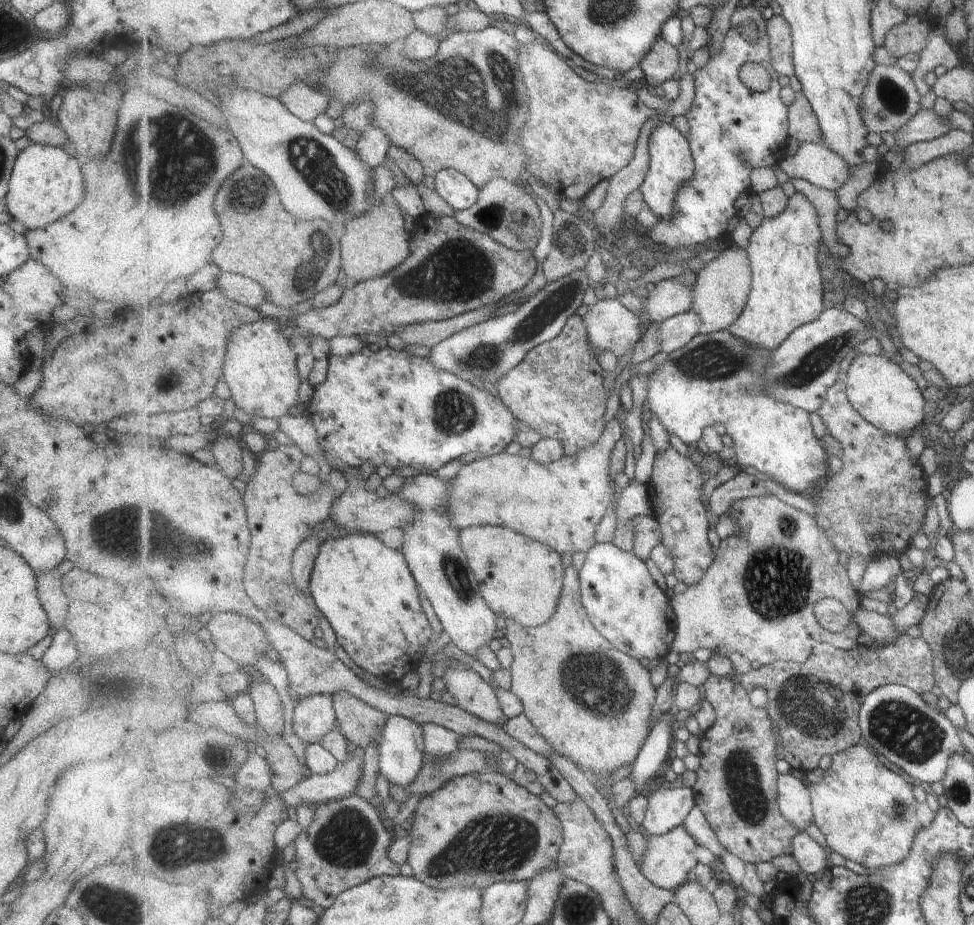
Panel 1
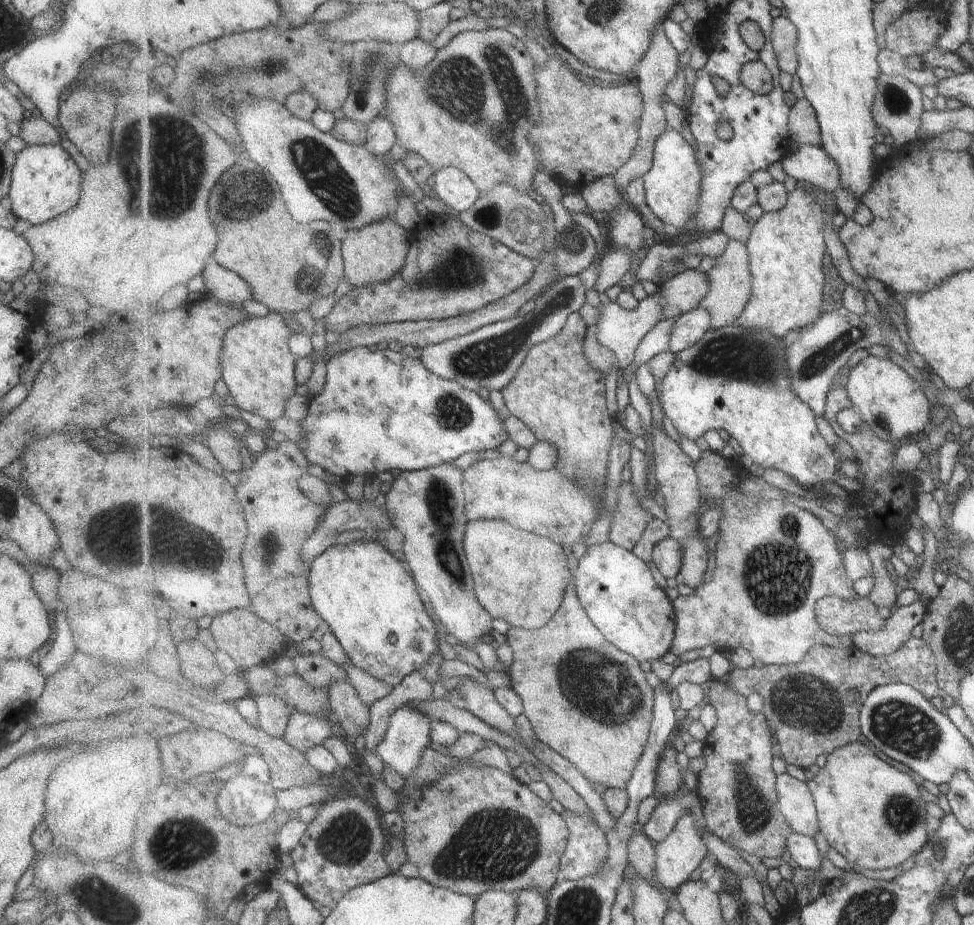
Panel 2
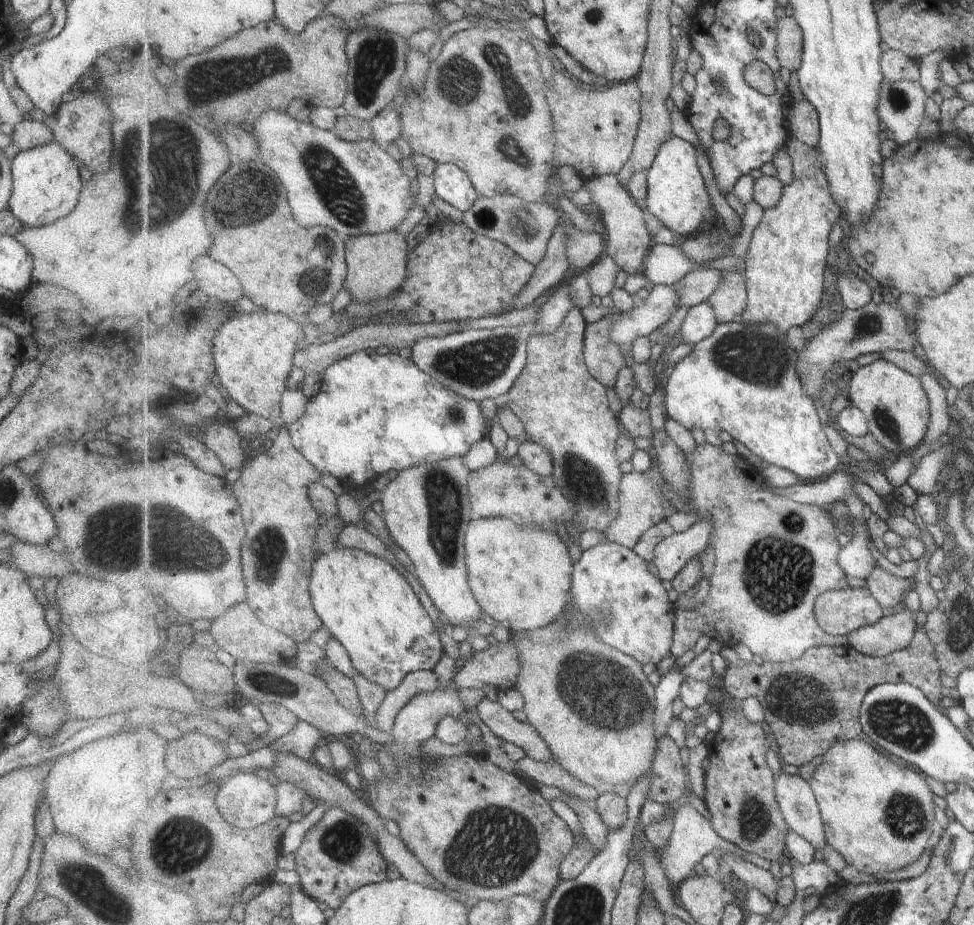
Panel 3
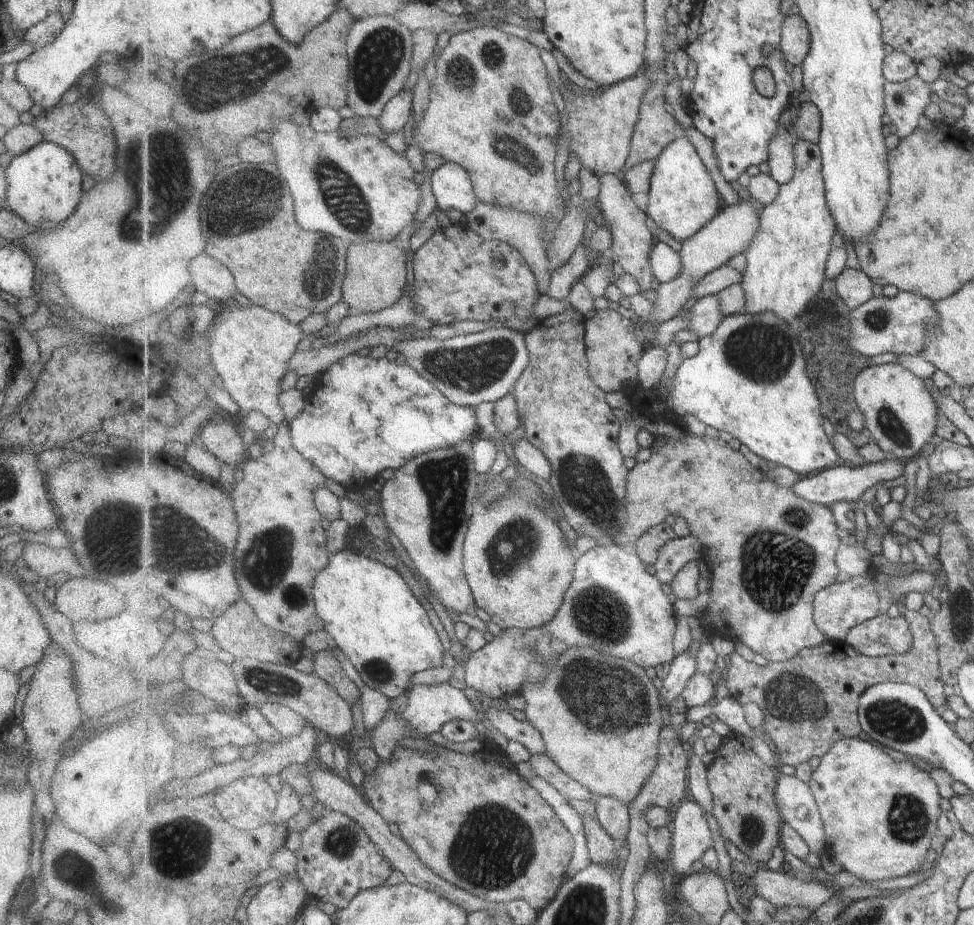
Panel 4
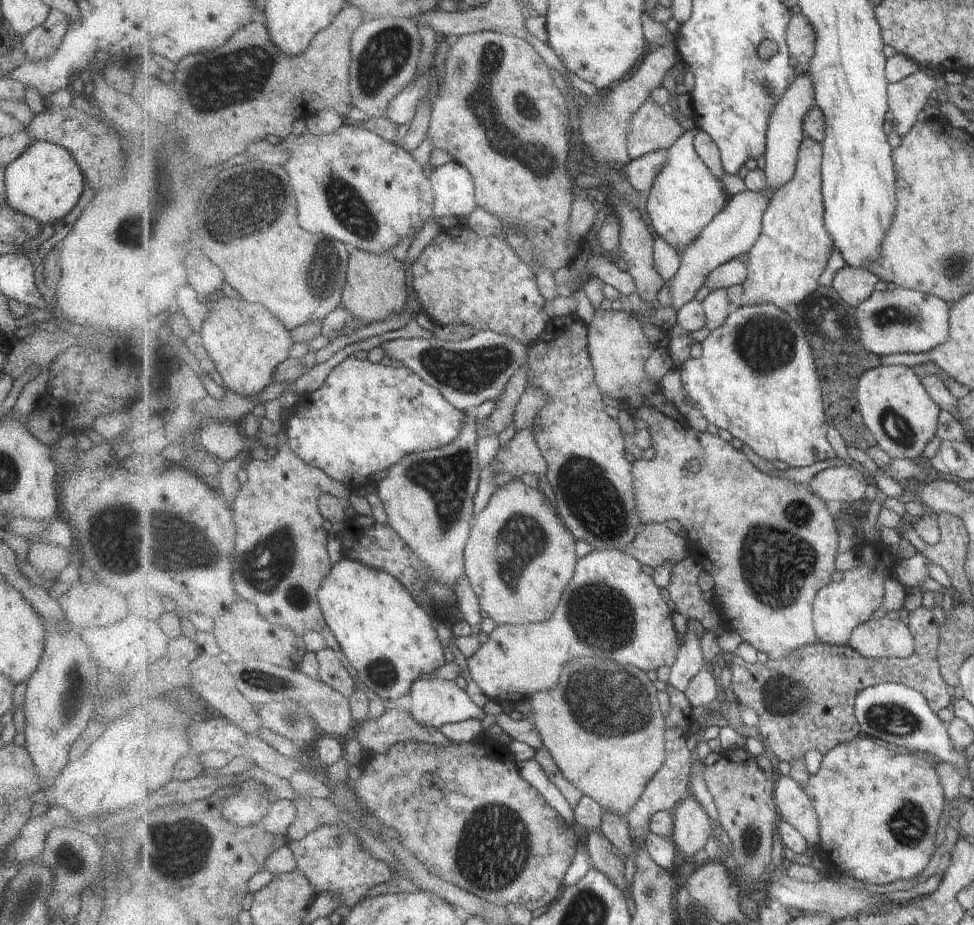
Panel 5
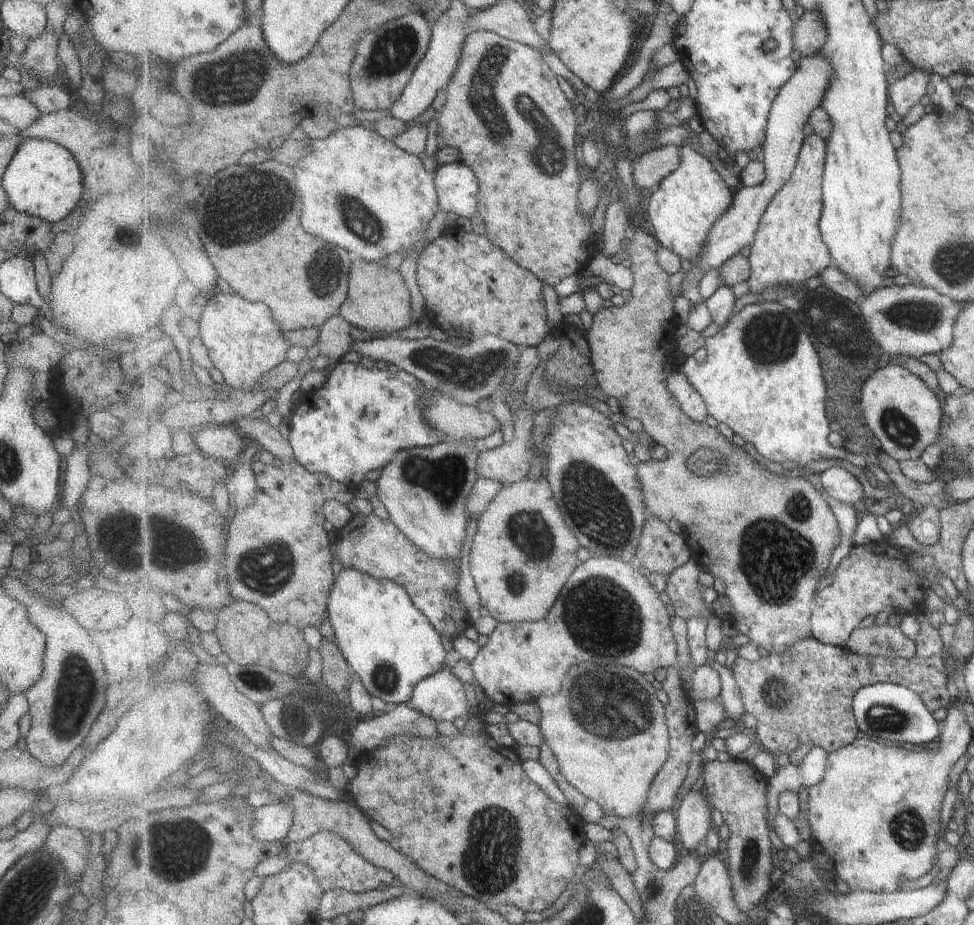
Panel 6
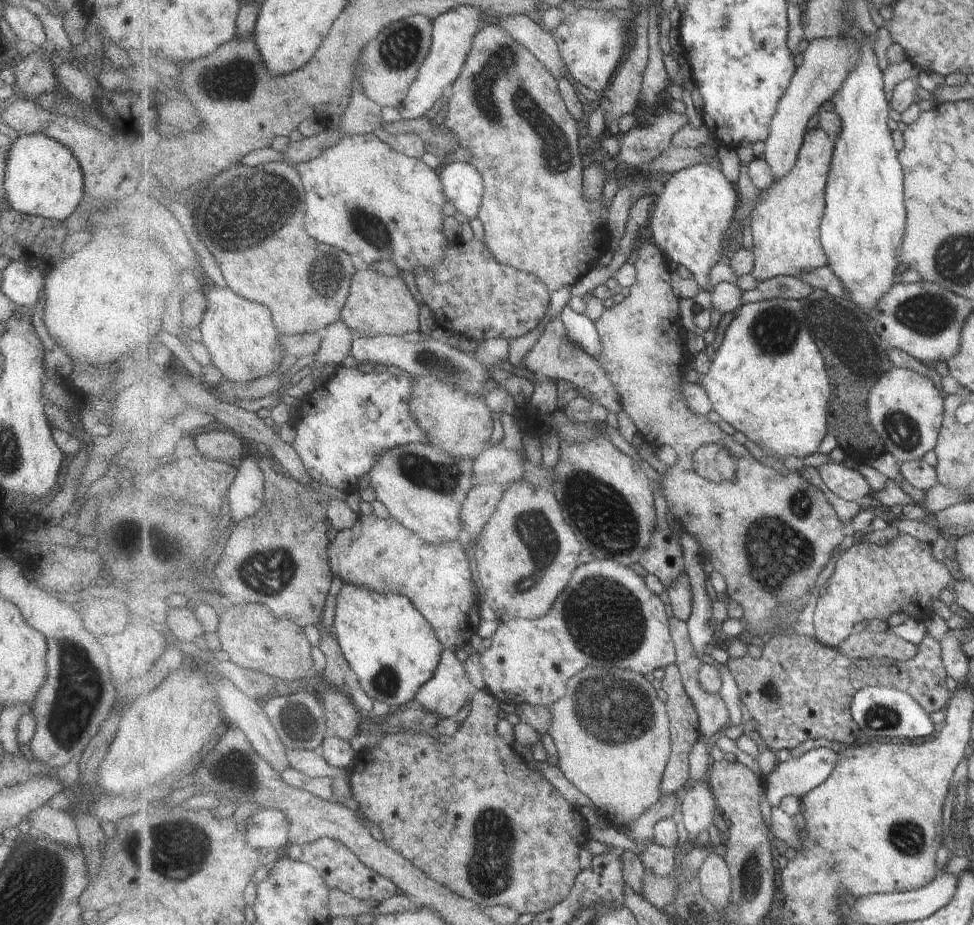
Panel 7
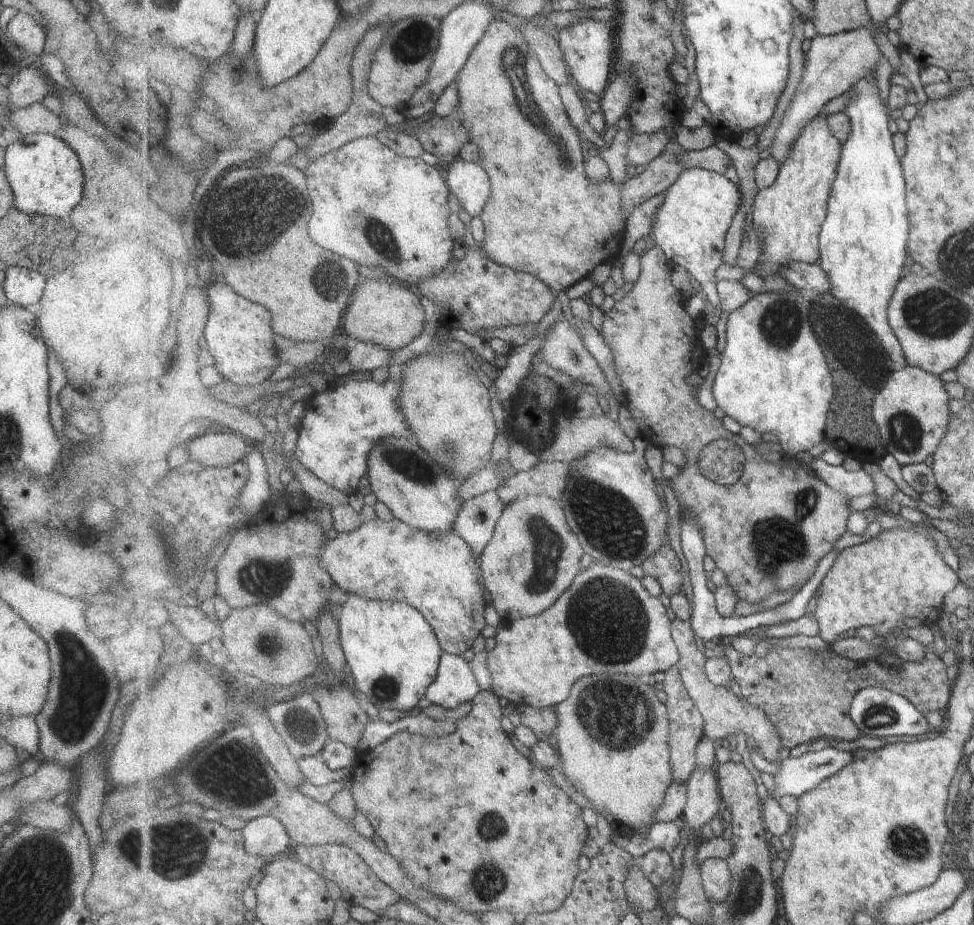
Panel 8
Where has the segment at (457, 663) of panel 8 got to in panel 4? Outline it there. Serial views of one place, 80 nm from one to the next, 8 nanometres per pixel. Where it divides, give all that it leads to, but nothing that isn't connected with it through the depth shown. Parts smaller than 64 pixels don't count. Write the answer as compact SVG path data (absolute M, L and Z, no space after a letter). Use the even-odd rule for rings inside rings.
M449 683L431 686L416 684L410 687L408 704L402 714L414 728L414 736L417 738L427 739L432 734L441 732L442 726L452 720L465 719L475 724L486 723L485 712L475 710L475 706L469 702L463 691Z

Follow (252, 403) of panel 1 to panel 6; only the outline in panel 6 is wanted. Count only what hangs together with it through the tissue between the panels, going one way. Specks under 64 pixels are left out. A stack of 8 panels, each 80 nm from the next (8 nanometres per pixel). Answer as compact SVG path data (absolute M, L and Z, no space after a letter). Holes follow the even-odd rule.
M227 292L217 294L207 304L201 318L199 337L208 350L213 366L224 374L225 387L244 391L257 389L257 382L263 378L263 374L287 360L287 352L291 347L265 304L251 304L249 300Z

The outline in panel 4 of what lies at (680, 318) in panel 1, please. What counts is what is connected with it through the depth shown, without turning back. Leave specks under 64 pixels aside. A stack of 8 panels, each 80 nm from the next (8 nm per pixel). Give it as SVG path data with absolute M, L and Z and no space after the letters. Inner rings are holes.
M719 295L704 296L693 306L692 331L699 338L712 335L725 318Z

